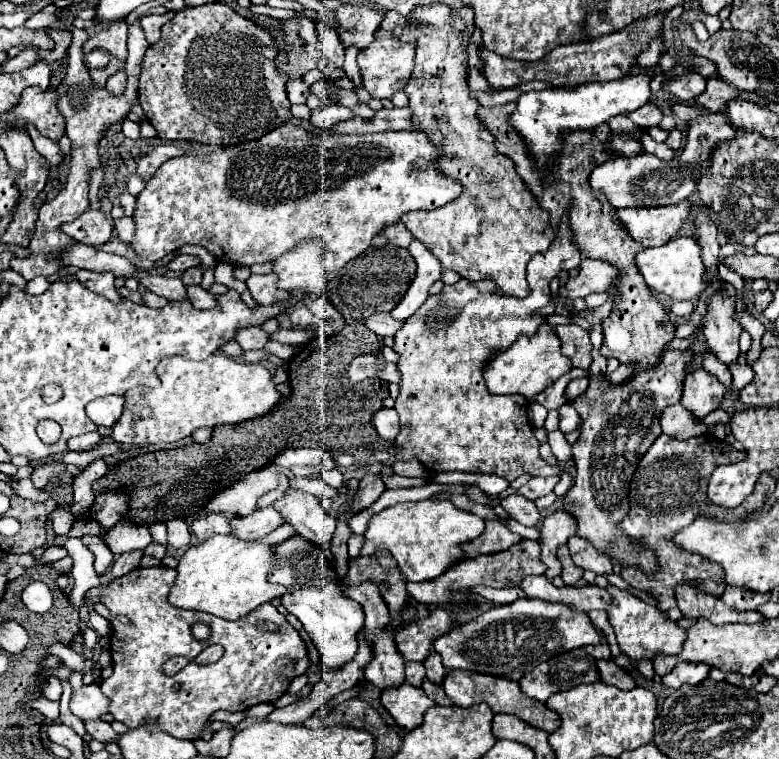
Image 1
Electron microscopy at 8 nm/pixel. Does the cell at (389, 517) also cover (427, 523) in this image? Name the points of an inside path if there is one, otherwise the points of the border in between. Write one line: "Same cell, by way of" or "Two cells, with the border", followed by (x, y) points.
Same cell, by way of (409, 520)

